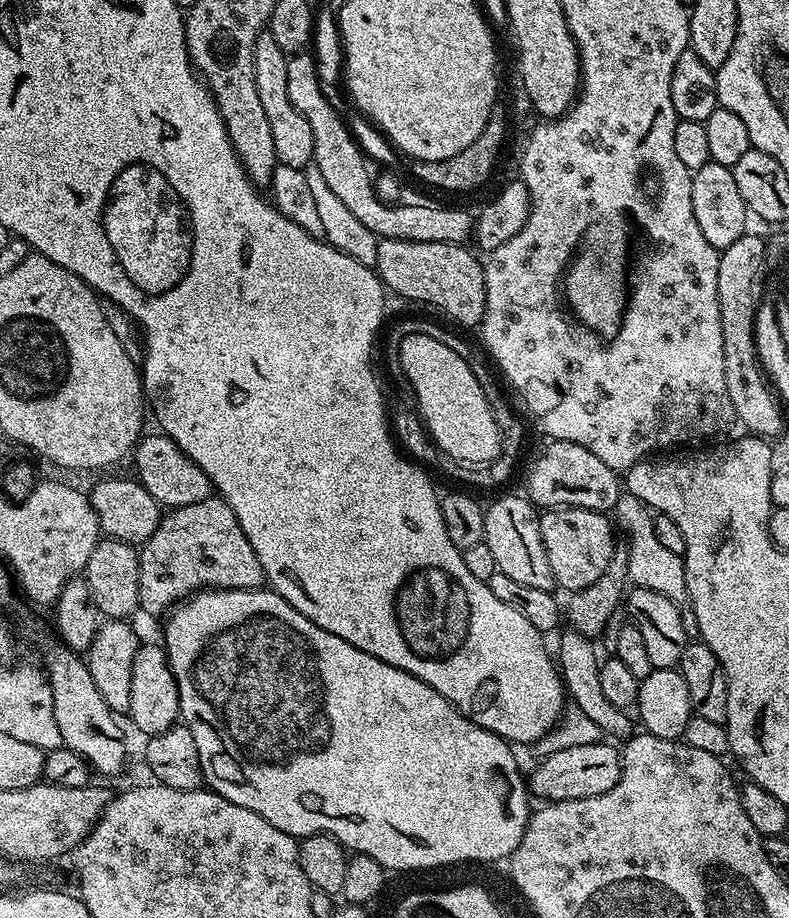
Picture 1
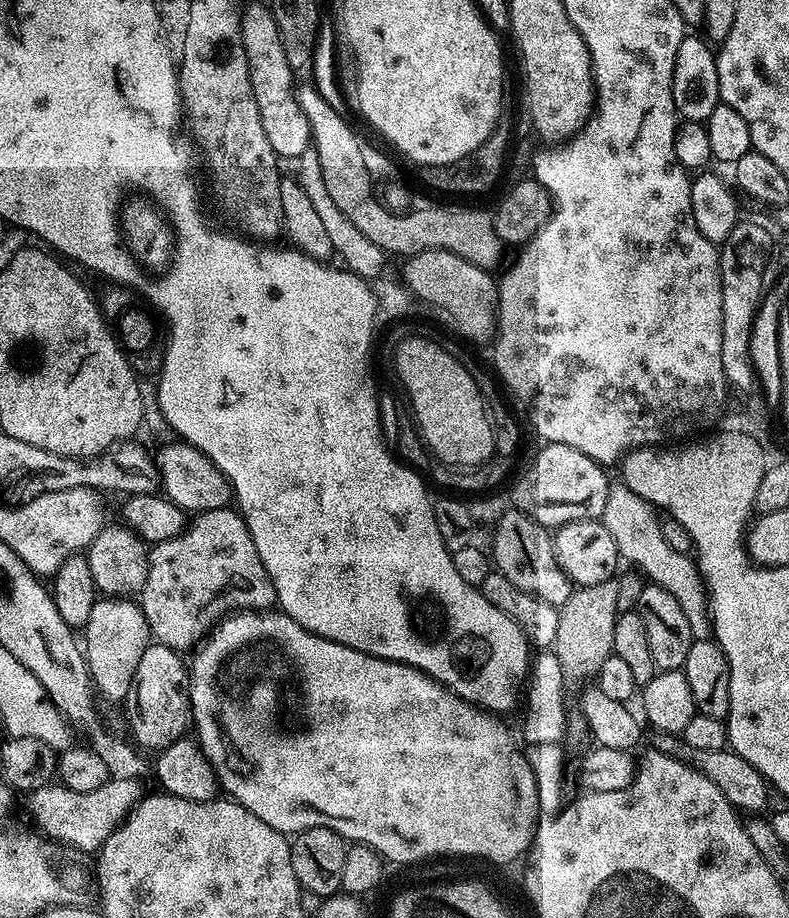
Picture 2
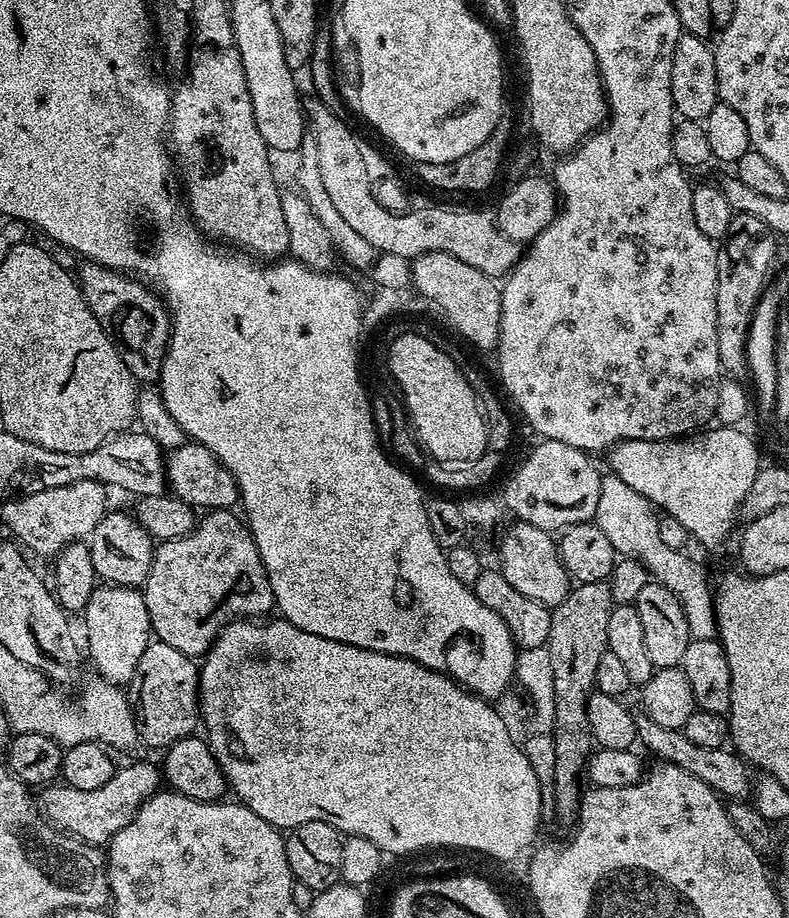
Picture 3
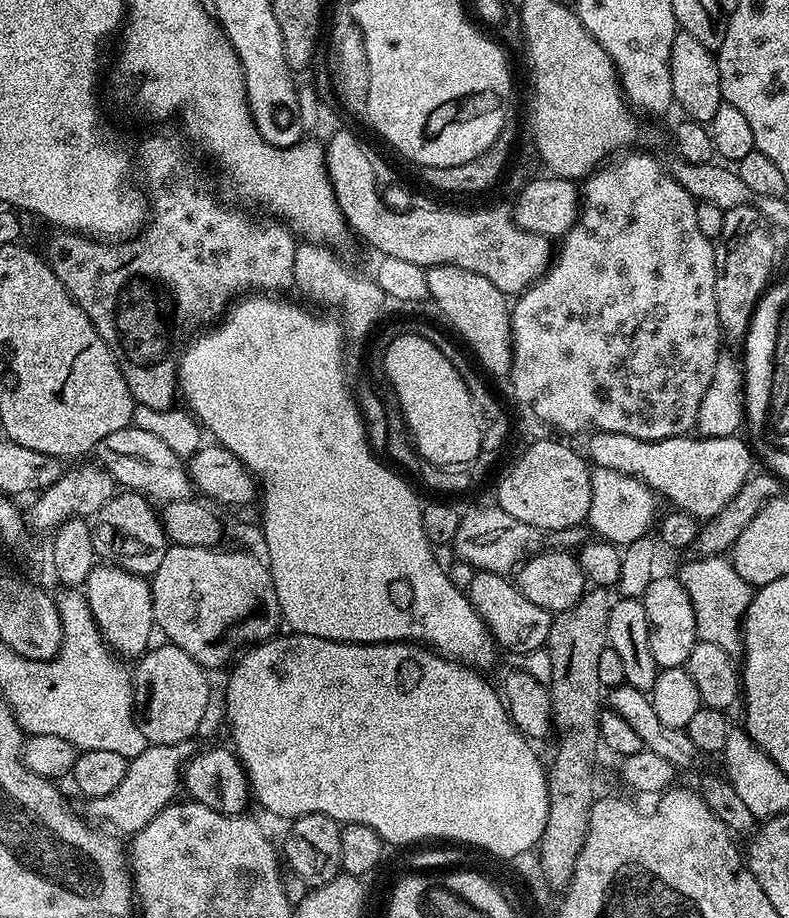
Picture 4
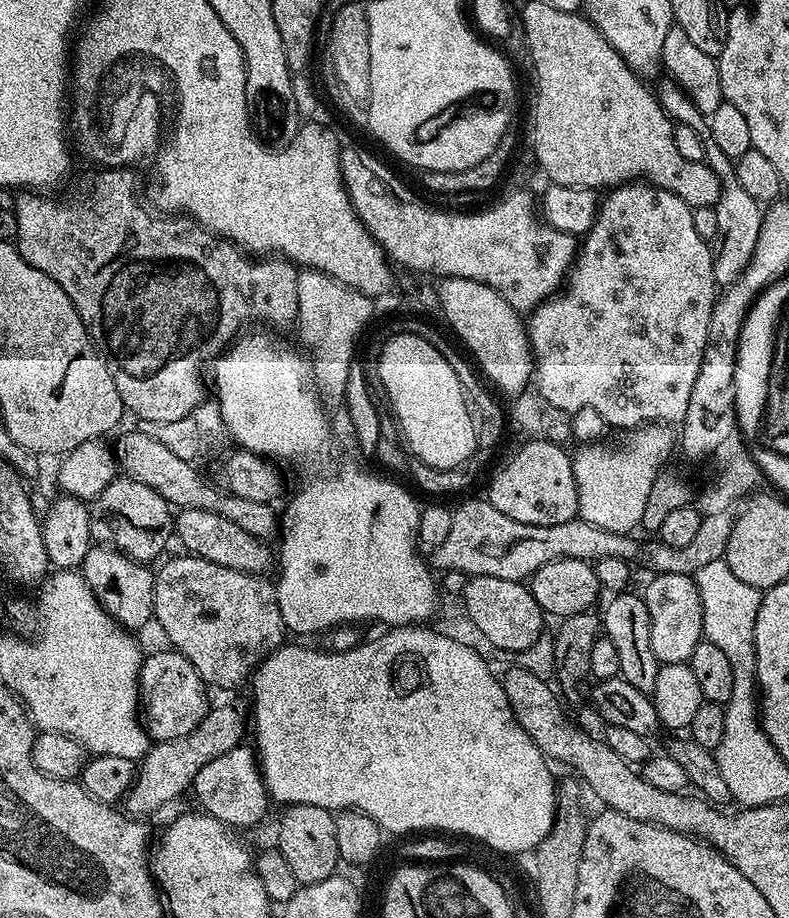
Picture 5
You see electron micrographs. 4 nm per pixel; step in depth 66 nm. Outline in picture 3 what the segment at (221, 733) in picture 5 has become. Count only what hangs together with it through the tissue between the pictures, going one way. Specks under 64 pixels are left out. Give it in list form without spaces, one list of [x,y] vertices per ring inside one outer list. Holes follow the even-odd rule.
[[[128,764],[125,768],[124,765],[117,767],[110,782],[98,786],[98,790],[74,790],[67,786],[45,787],[45,792],[39,793],[38,807],[44,819],[59,831],[77,836],[88,844],[104,846],[114,833],[135,818],[138,809],[156,795],[161,784],[162,772],[157,765],[155,768],[152,764]]]

